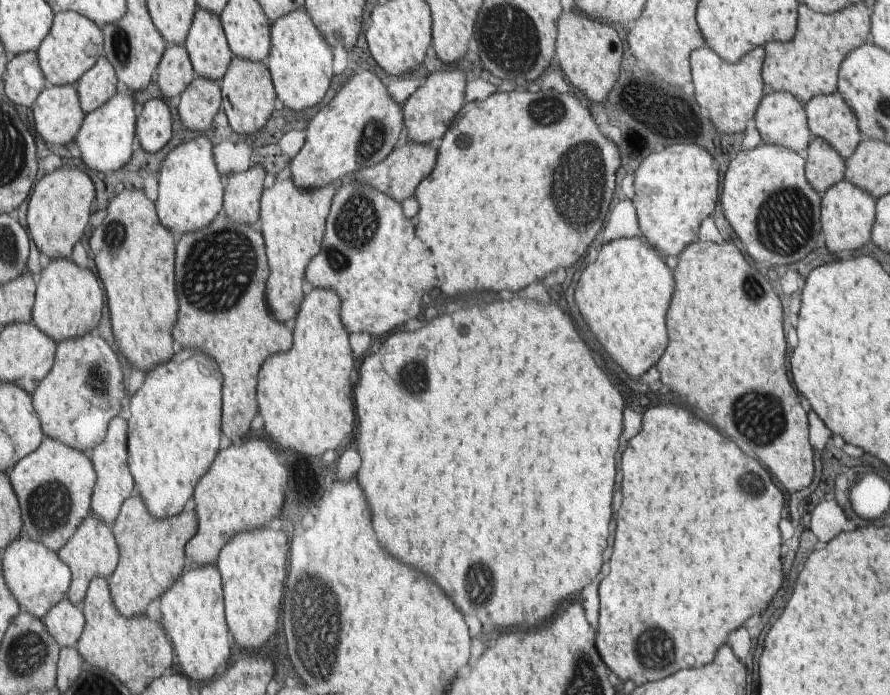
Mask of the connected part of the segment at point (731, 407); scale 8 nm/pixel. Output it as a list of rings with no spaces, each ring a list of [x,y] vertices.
[[[699,240],[688,244],[678,257],[678,264],[674,269],[675,292],[673,302],[668,310],[670,350],[666,350],[666,358],[662,358],[662,362],[658,361],[657,366],[662,384],[669,386],[674,394],[678,394],[682,400],[686,400],[688,406],[702,410],[714,422],[714,426],[718,426],[718,430],[722,430],[724,434],[734,438],[734,442],[738,442],[738,446],[744,444],[746,448],[750,448],[750,452],[772,472],[774,478],[778,478],[779,484],[787,489],[788,494],[808,488],[814,478],[814,448],[809,441],[806,410],[800,406],[796,390],[792,388],[788,372],[786,372],[786,340],[784,340],[784,330],[782,330],[782,318],[785,318],[785,314],[782,314],[782,302],[780,302],[778,294],[772,290],[768,280],[754,266],[748,264],[748,260],[742,256],[742,252],[734,244],[726,244],[724,241],[718,245],[710,242],[702,243]]]

